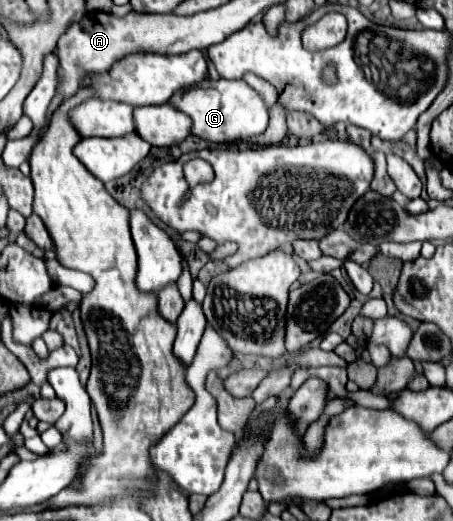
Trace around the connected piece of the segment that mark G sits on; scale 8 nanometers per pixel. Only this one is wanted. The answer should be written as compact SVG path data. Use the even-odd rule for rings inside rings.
M208 79L192 89L180 91L176 97L172 97L170 103L182 113L190 115L192 135L212 143L234 143L238 139L256 137L268 127L268 105L264 105L264 99L244 81Z

